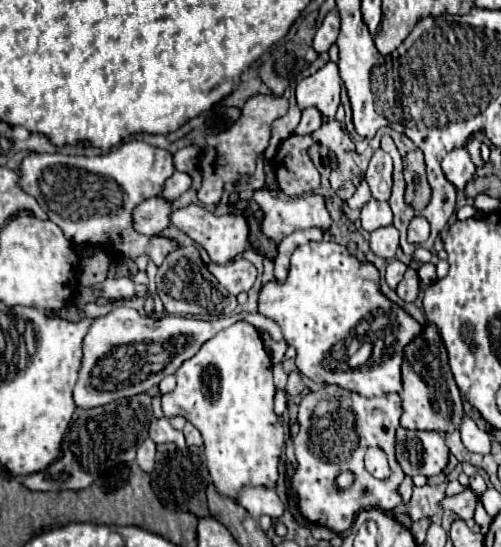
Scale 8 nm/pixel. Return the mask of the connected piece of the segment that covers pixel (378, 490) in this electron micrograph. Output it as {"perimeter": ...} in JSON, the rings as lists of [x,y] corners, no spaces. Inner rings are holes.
{"perimeter":[[[325,385],[317,393],[303,395],[299,403],[299,433],[293,439],[295,443],[295,459],[297,467],[291,475],[293,495],[297,497],[299,511],[311,523],[317,523],[335,531],[347,531],[357,513],[363,509],[381,509],[391,511],[401,505],[401,497],[397,495],[397,483],[405,477],[399,463],[395,461],[395,431],[399,427],[401,417],[401,399],[397,393],[385,393],[379,397],[363,397],[359,393],[345,391],[337,385]],[[369,447],[379,447],[385,451],[391,467],[391,477],[387,481],[375,479],[363,465],[365,451]],[[341,471],[351,471],[355,481],[349,489],[341,491],[335,485],[335,479]]]}

